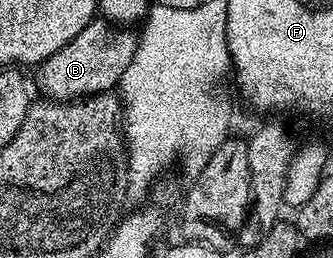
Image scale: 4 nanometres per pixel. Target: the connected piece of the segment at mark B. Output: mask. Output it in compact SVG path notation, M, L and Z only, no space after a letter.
M101 16L95 17L75 38L68 40L60 52L38 63L38 90L42 93L39 95L51 102L76 102L79 98L113 91L122 81L124 68L128 68L132 56L136 56L139 35L130 30L133 29L123 28Z

